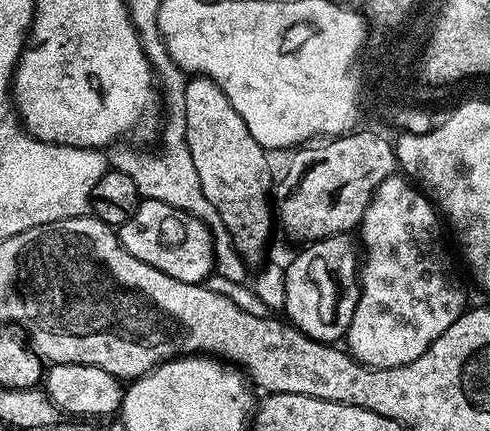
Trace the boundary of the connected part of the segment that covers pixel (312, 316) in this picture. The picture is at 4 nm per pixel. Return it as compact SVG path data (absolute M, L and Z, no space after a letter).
M345 233L309 242L305 246L308 248L298 252L292 264L284 267L286 297L283 314L293 327L319 343L336 345L347 336L354 309L360 300L359 294L344 284L355 284L358 279L358 247L354 239L352 244L352 239L351 234Z

